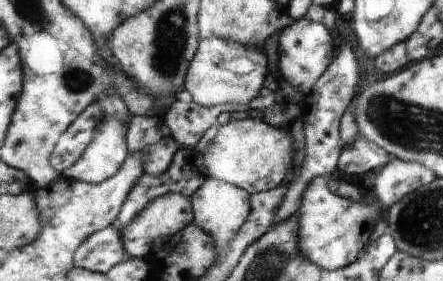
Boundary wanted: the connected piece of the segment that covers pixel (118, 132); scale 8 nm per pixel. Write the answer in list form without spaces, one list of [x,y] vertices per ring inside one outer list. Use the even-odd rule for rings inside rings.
[[[110,91],[110,95],[102,97],[99,101],[100,105],[104,107],[104,111],[110,115],[110,119],[106,119],[104,125],[100,124],[98,131],[96,131],[96,137],[94,137],[94,143],[74,167],[62,173],[63,177],[97,184],[106,183],[108,179],[116,177],[122,171],[122,167],[125,166],[132,153],[127,139],[129,127],[126,127],[126,117],[130,115],[131,111],[126,100],[122,99],[116,91]]]

